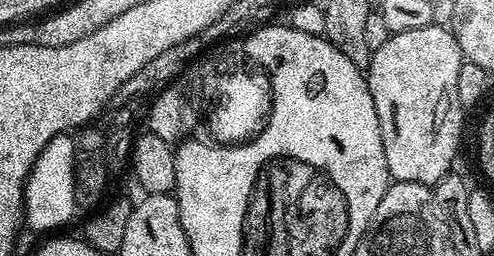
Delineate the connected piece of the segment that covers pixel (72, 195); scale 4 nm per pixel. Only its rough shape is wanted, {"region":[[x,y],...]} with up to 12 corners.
{"region":[[58,134],[23,189],[24,223],[44,234],[74,216],[75,141]]}

